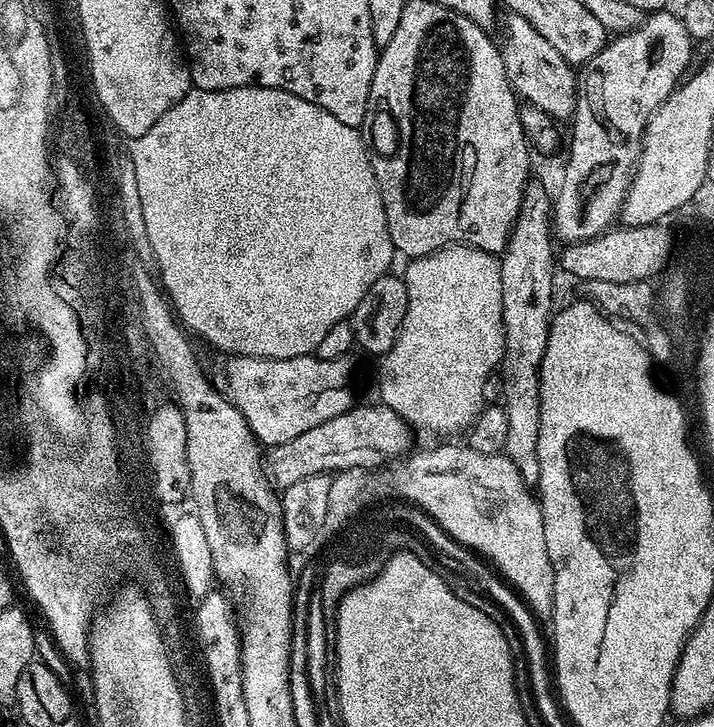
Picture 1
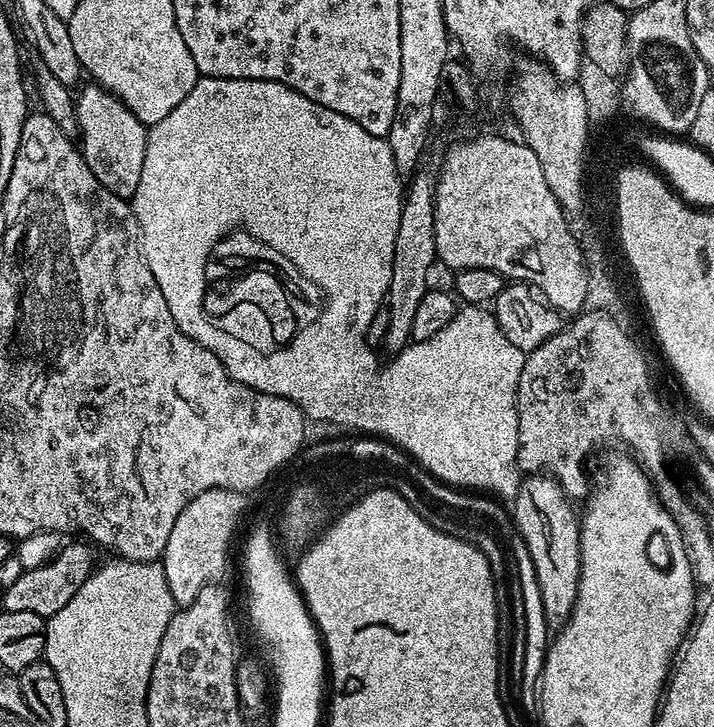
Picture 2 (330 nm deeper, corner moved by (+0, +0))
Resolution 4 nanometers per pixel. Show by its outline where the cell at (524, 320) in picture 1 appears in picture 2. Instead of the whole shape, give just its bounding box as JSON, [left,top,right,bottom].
[512,474,580,630]

